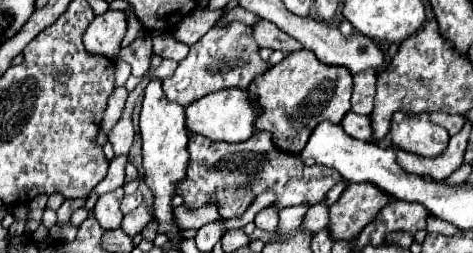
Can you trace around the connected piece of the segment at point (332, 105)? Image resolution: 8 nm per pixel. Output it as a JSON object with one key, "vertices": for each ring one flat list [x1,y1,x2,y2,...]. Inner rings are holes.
{"vertices":[[298,50,288,54,280,64,268,68,262,76,254,78,248,92,254,96,258,94,260,106,264,108,264,116,256,120,256,130,268,130,280,150,298,154,318,122,330,120,340,124,342,116,350,110,352,74,342,66,318,62,314,52]]}

